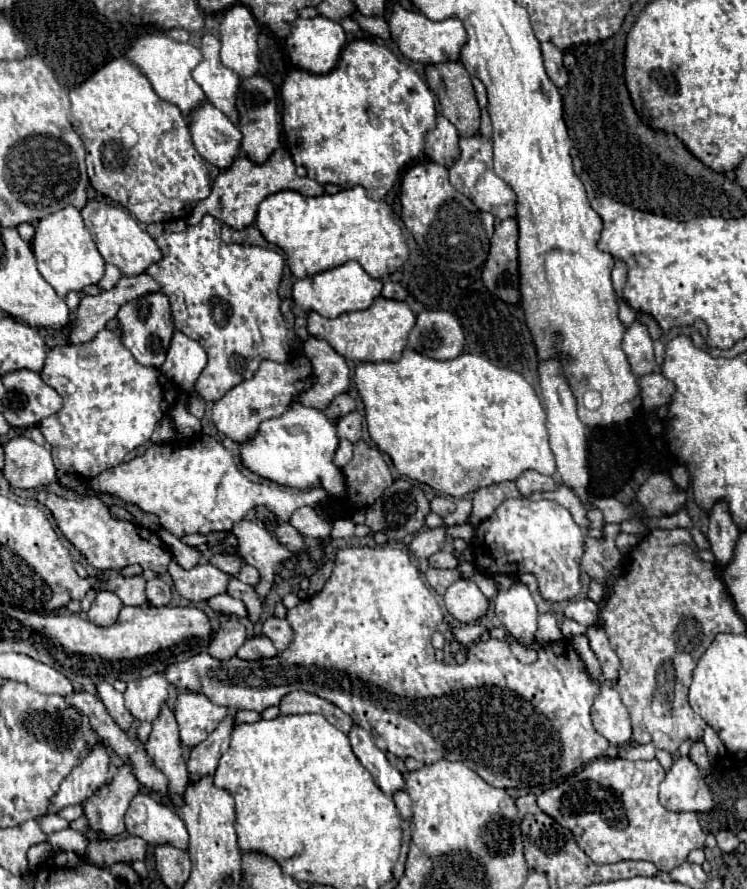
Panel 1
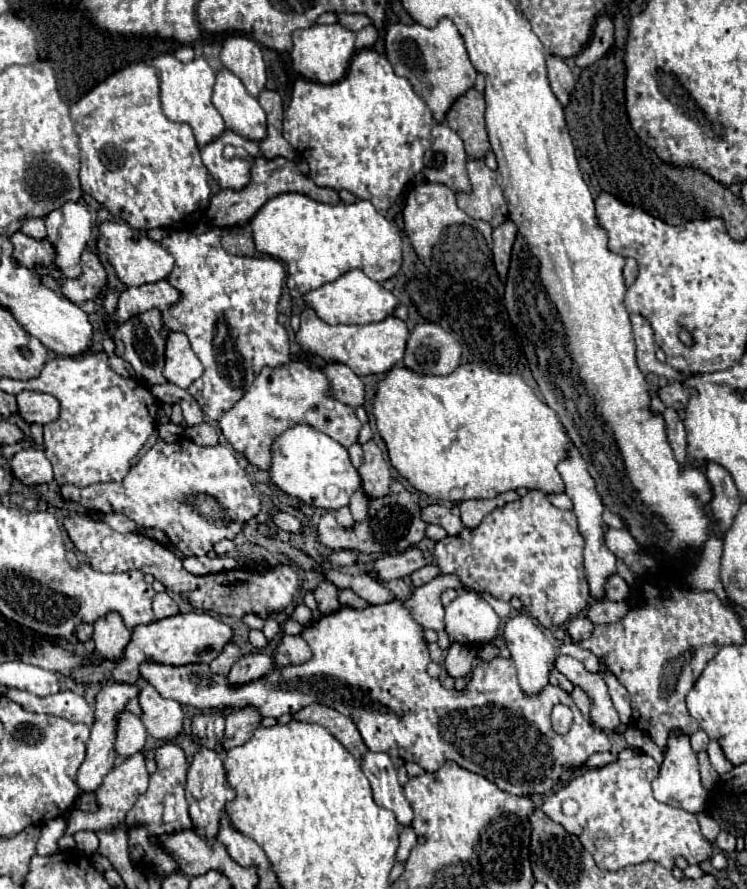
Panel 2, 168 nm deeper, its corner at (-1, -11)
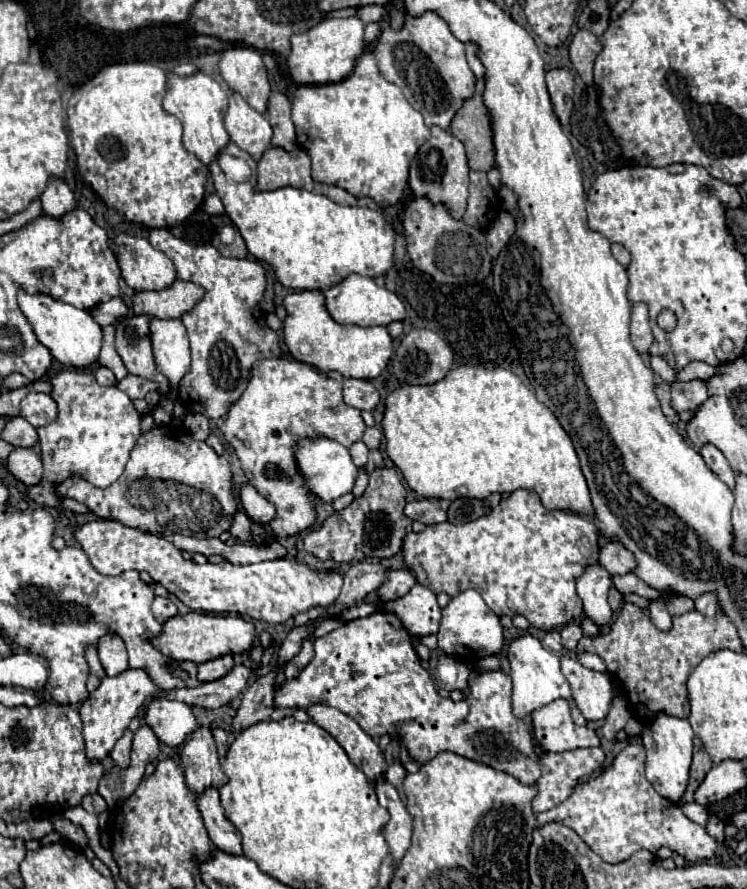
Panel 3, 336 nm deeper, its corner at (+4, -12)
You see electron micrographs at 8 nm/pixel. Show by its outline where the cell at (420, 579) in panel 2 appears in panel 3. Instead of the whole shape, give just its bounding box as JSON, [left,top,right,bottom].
[377,570,415,610]

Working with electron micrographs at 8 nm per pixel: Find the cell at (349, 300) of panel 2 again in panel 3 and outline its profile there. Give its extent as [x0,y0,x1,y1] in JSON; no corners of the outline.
[325,274,405,326]

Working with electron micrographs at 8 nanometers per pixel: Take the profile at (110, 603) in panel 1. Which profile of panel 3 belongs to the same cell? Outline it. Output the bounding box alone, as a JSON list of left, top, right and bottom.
[97,634,129,676]

